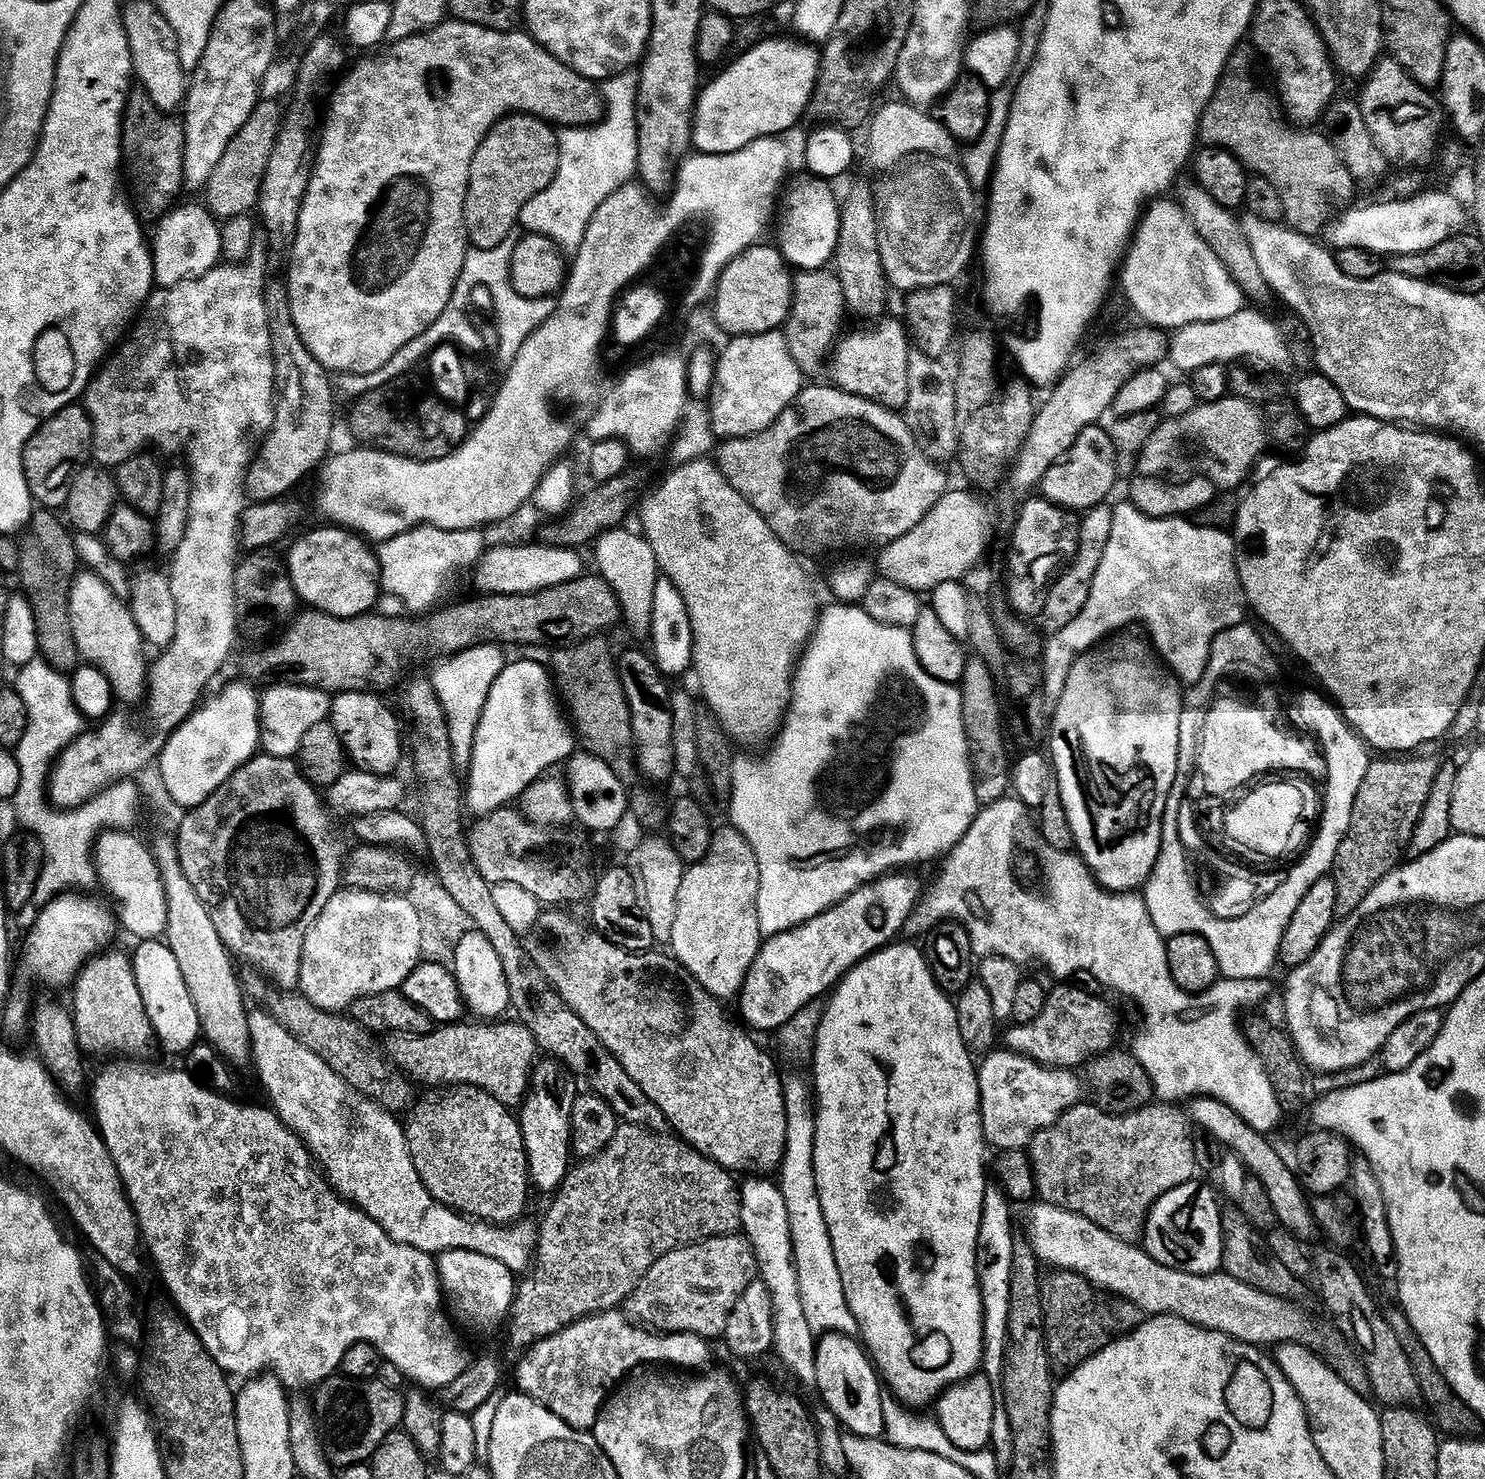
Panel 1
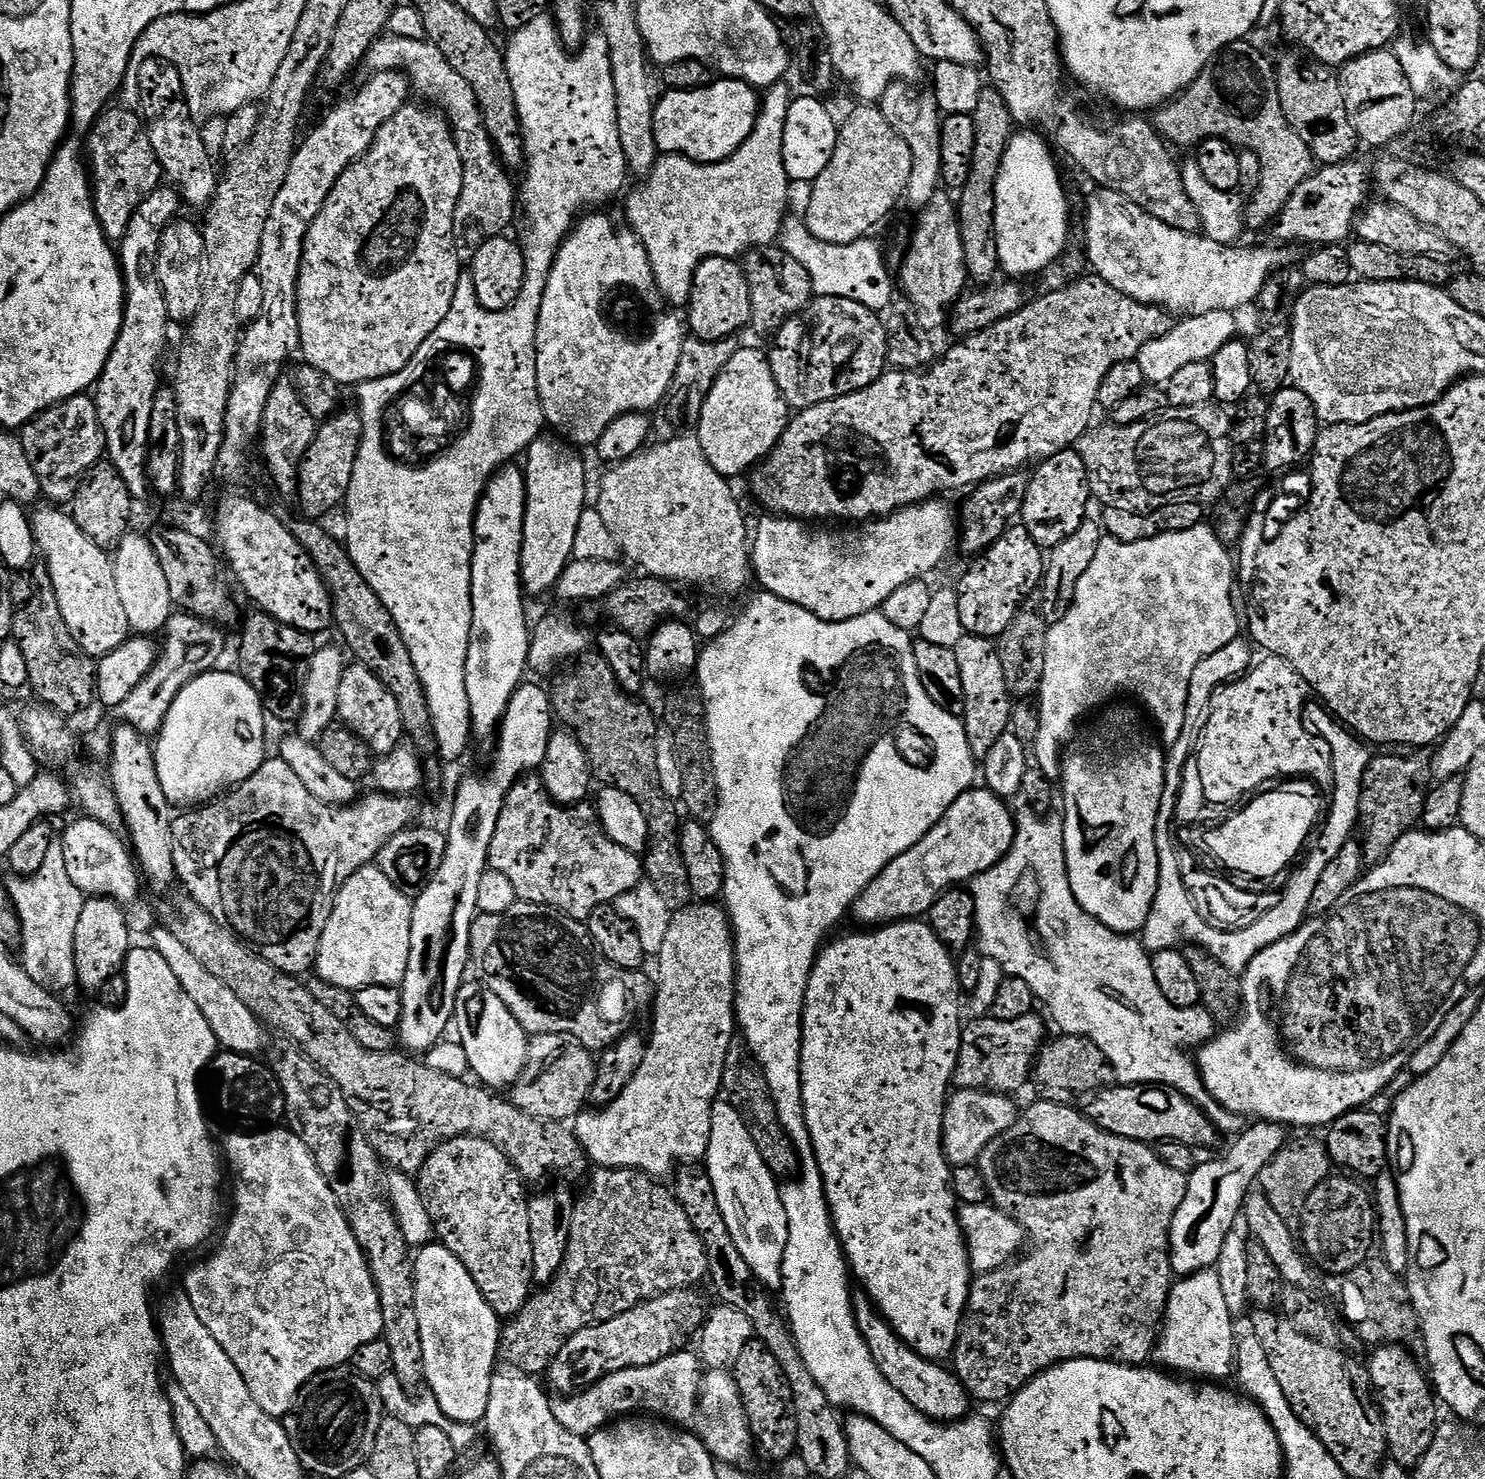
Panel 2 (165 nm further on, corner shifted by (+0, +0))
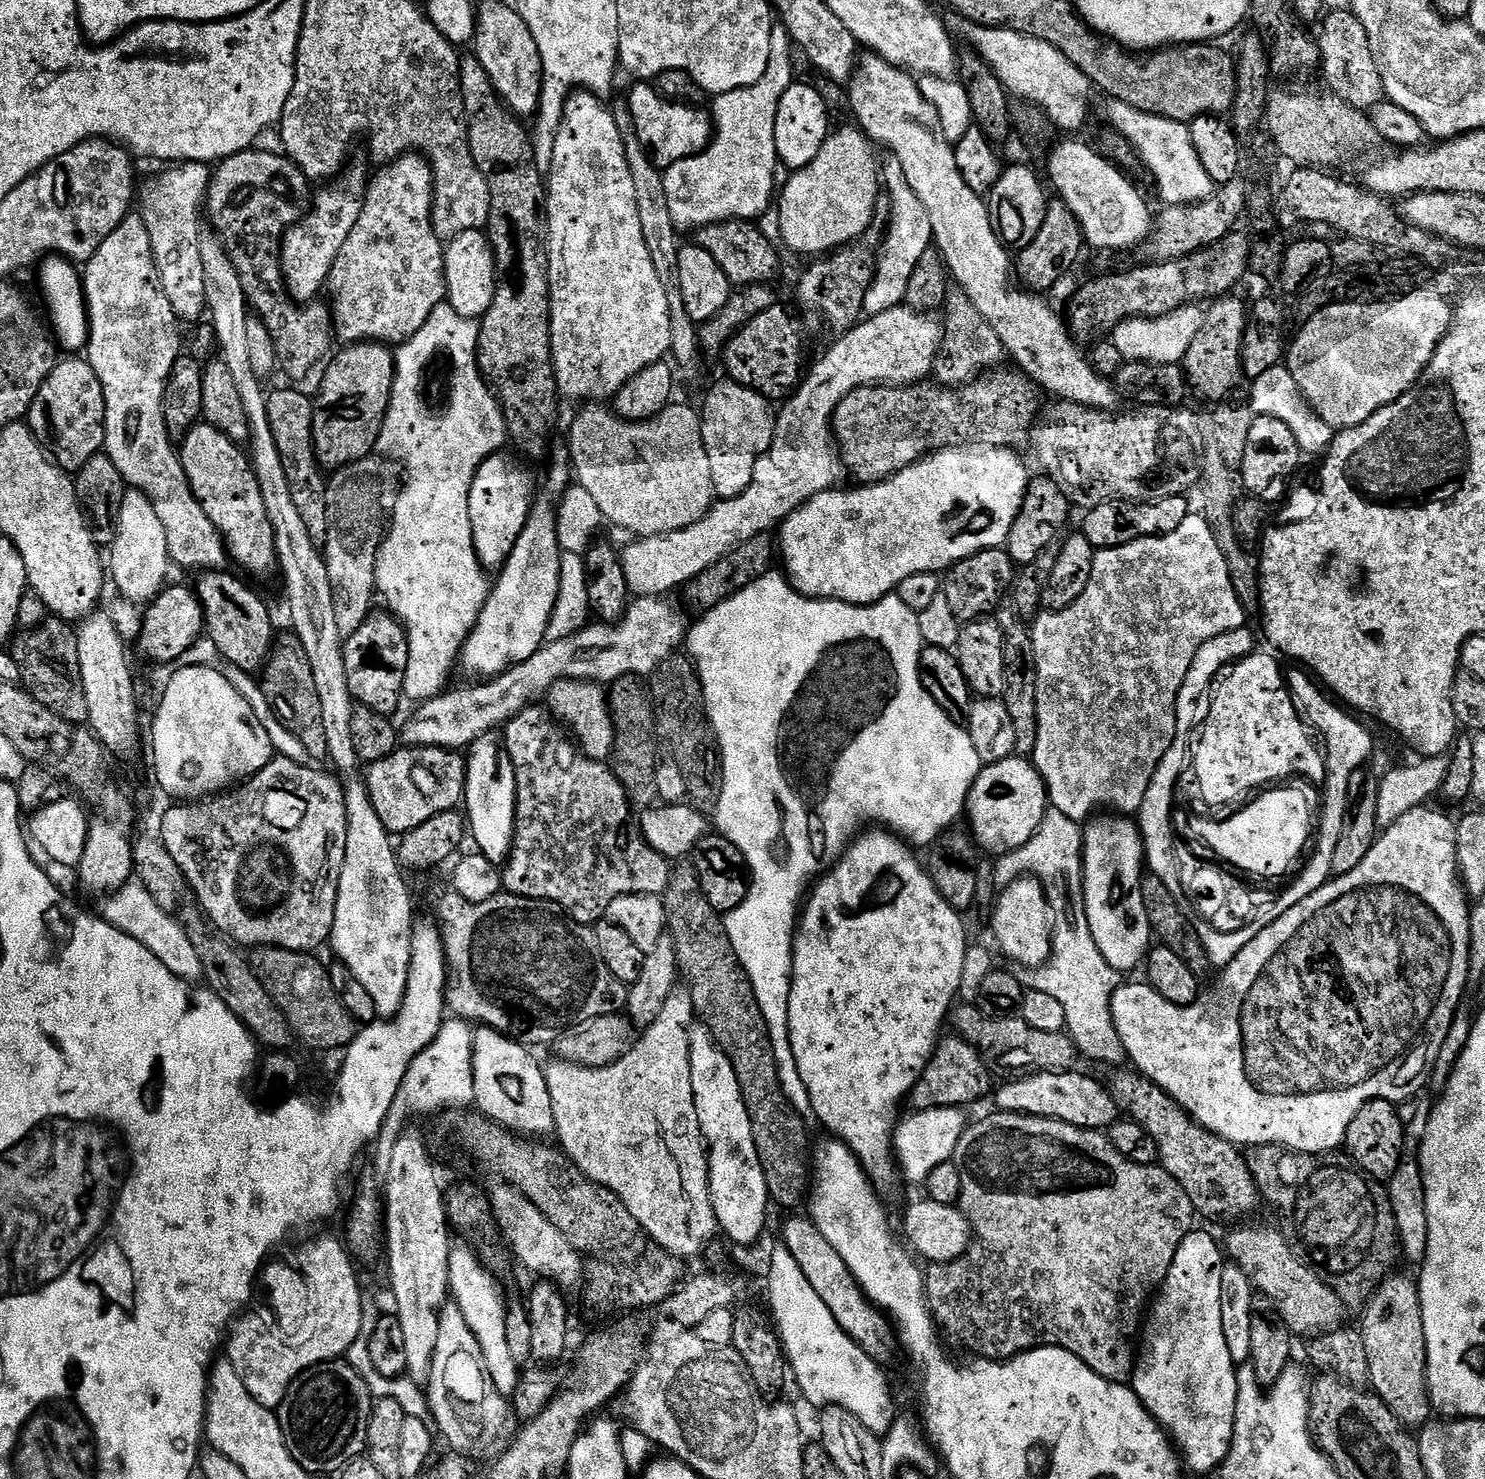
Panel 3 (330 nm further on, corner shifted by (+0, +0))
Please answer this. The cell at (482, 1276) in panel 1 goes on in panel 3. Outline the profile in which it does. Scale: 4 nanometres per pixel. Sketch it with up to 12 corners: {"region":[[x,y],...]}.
{"region":[[454,1302],[426,1404],[453,1453],[492,1458],[514,1423]]}

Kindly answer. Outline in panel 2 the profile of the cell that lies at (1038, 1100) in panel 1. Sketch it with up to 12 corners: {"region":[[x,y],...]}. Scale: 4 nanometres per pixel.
{"region":[[982,1088],[951,1093],[944,1152],[971,1165],[1016,1125],[1011,1095]]}

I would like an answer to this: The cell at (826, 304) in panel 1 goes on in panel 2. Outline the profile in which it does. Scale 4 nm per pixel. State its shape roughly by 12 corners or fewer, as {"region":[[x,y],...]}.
{"region":[[779,246],[747,253],[753,325],[778,330],[814,299]]}

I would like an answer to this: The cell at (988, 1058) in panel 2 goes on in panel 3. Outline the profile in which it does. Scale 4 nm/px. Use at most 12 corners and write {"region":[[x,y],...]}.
{"region":[[937,1043],[912,1088],[915,1111],[963,1109],[993,1091],[980,1051]]}

